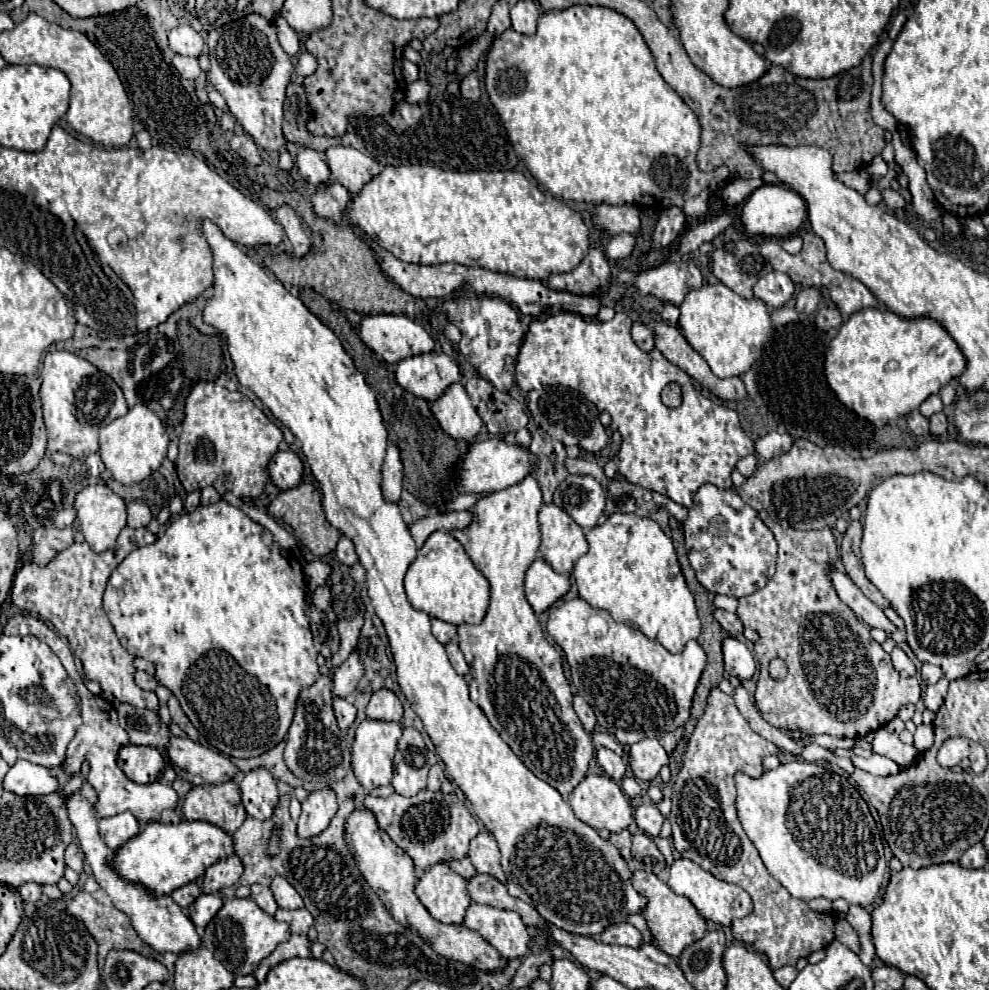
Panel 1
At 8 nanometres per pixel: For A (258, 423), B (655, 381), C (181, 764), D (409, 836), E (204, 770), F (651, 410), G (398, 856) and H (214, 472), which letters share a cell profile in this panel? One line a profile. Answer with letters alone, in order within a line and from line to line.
A H
B F
C E
D
G

